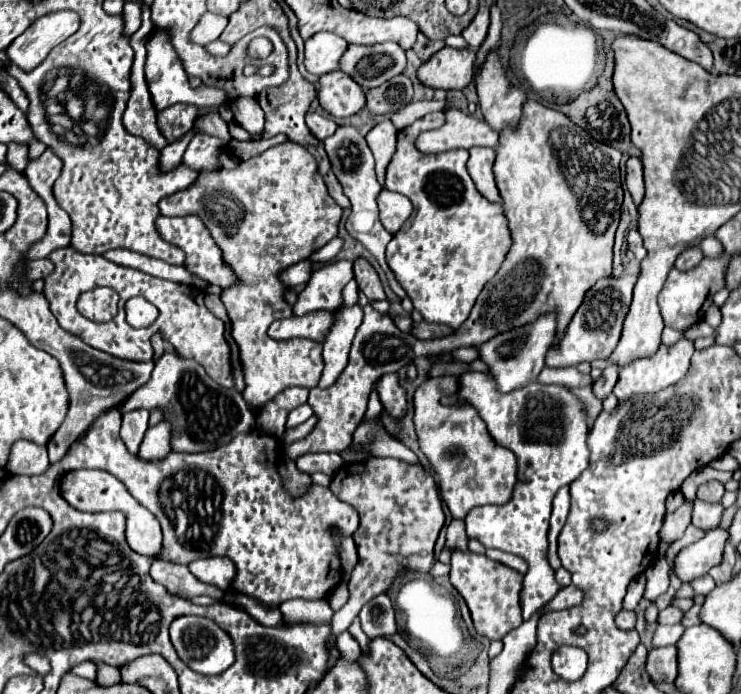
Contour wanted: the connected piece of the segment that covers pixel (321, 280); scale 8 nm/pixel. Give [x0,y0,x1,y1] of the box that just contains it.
[293,259,353,315]

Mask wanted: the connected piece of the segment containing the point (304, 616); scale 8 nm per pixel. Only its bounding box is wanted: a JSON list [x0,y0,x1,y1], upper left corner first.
[279,599,334,625]

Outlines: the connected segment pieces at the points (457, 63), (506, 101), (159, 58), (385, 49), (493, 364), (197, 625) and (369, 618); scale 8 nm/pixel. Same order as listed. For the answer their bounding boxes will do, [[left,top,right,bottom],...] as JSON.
[[417,47,475,89],[475,53,525,133],[145,31,199,111],[339,43,405,89],[479,315,555,395],[171,617,233,675],[359,593,397,637]]

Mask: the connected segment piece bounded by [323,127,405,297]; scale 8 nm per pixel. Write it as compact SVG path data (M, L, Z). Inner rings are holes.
M339 127L335 131L335 135L331 135L329 139L323 141L325 143L325 151L329 155L329 161L331 161L331 169L335 173L335 177L339 179L339 183L343 185L343 193L349 197L351 201L351 215L345 223L345 229L349 231L349 235L353 239L357 239L375 259L377 263L381 265L381 269L385 271L387 275L387 281L389 281L389 287L393 289L393 293L399 293L401 297L405 295L405 291L401 289L401 285L395 281L395 277L391 275L387 263L385 263L385 247L387 243L391 241L391 235L389 231L381 225L379 221L379 211L377 211L377 195L381 193L381 185L375 177L375 163L373 163L373 153L369 151L363 135L355 129L355 127Z

